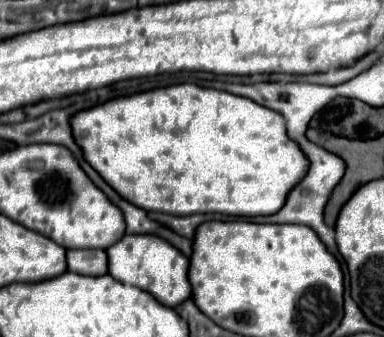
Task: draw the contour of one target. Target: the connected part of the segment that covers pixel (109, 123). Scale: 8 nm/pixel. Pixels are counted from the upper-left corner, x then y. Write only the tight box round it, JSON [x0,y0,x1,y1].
[73,84,309,216]

